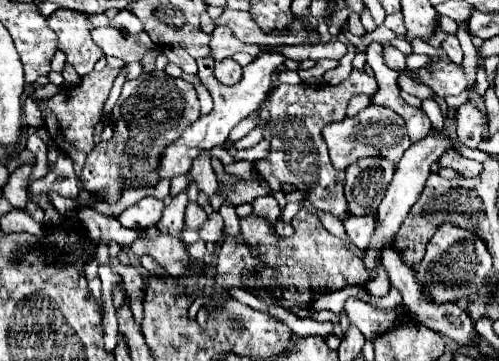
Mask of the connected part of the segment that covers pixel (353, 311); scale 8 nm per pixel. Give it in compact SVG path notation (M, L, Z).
M350 297L344 303L344 311L348 315L350 324L358 327L366 340L372 341L374 335L392 329L396 323L402 321L402 315L410 315L406 307L402 309L376 309L360 299Z

